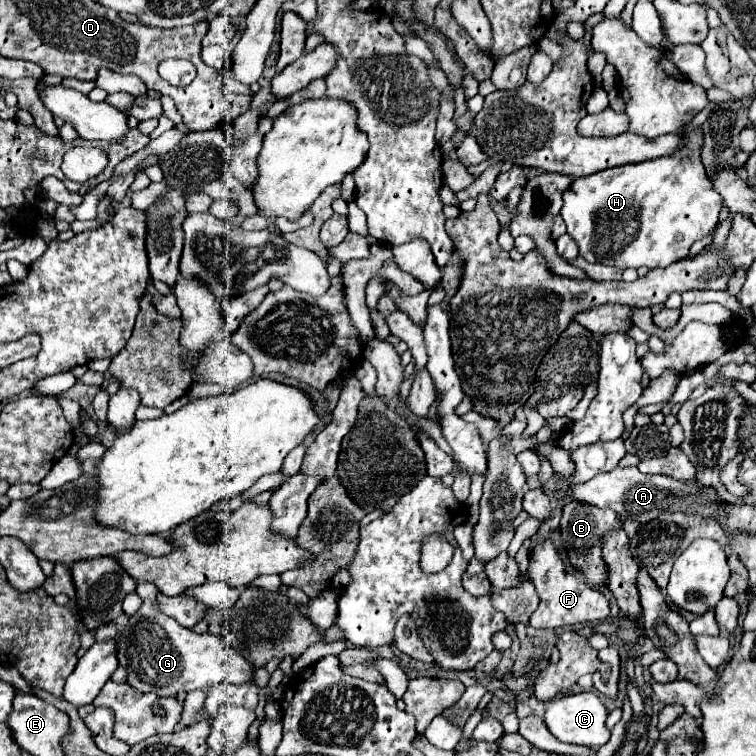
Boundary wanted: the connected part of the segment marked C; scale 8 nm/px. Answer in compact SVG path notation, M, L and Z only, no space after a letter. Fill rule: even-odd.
M579 692L579 694L555 698L555 700L547 702L545 714L543 714L545 726L549 728L549 732L557 740L561 740L565 744L595 742L595 744L581 744L581 746L591 746L593 750L597 750L597 748L601 748L603 744L609 742L609 730L605 728L605 720L607 720L607 710L601 702L601 698L593 692ZM597 738L601 738L601 740L597 740Z

